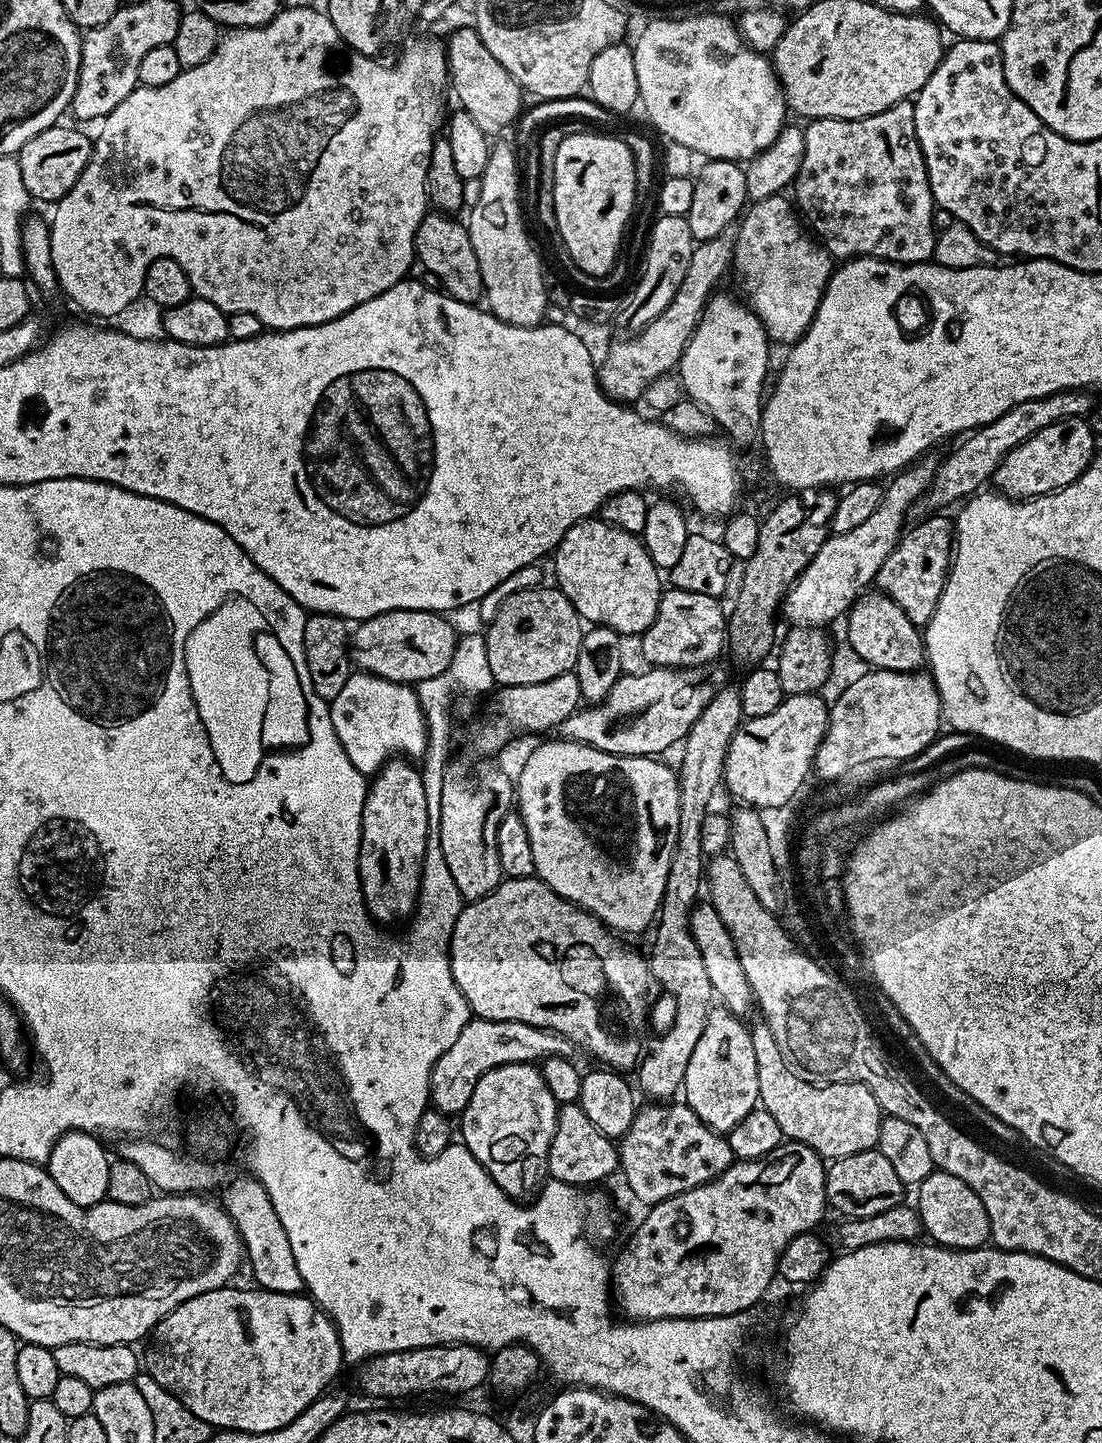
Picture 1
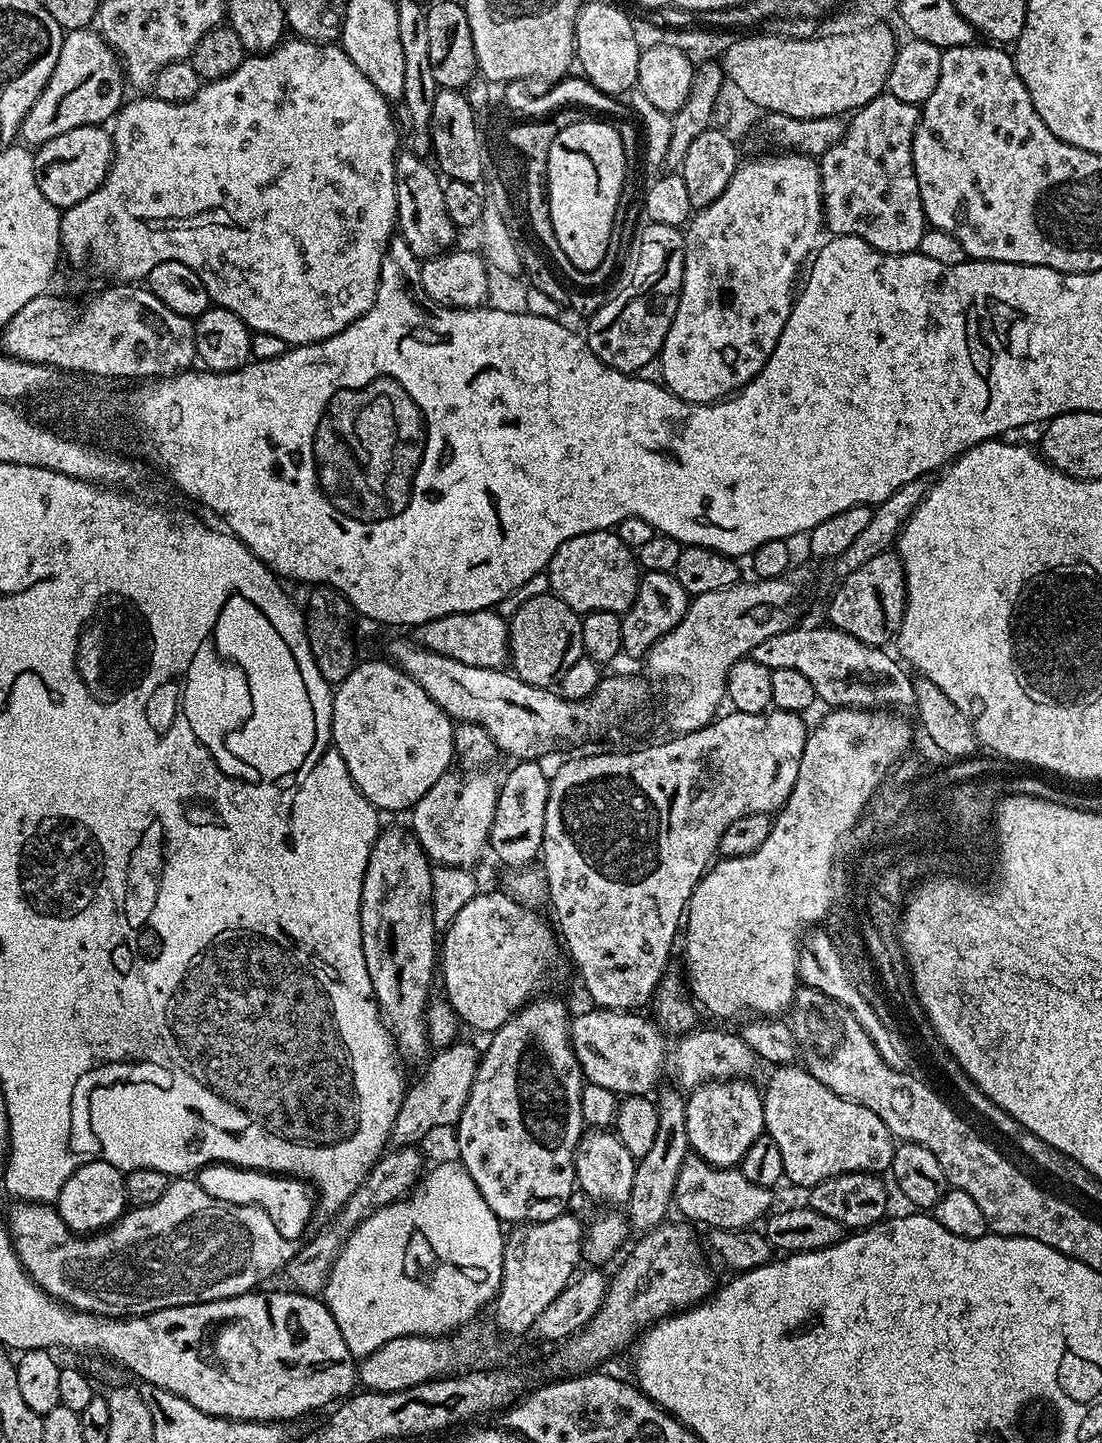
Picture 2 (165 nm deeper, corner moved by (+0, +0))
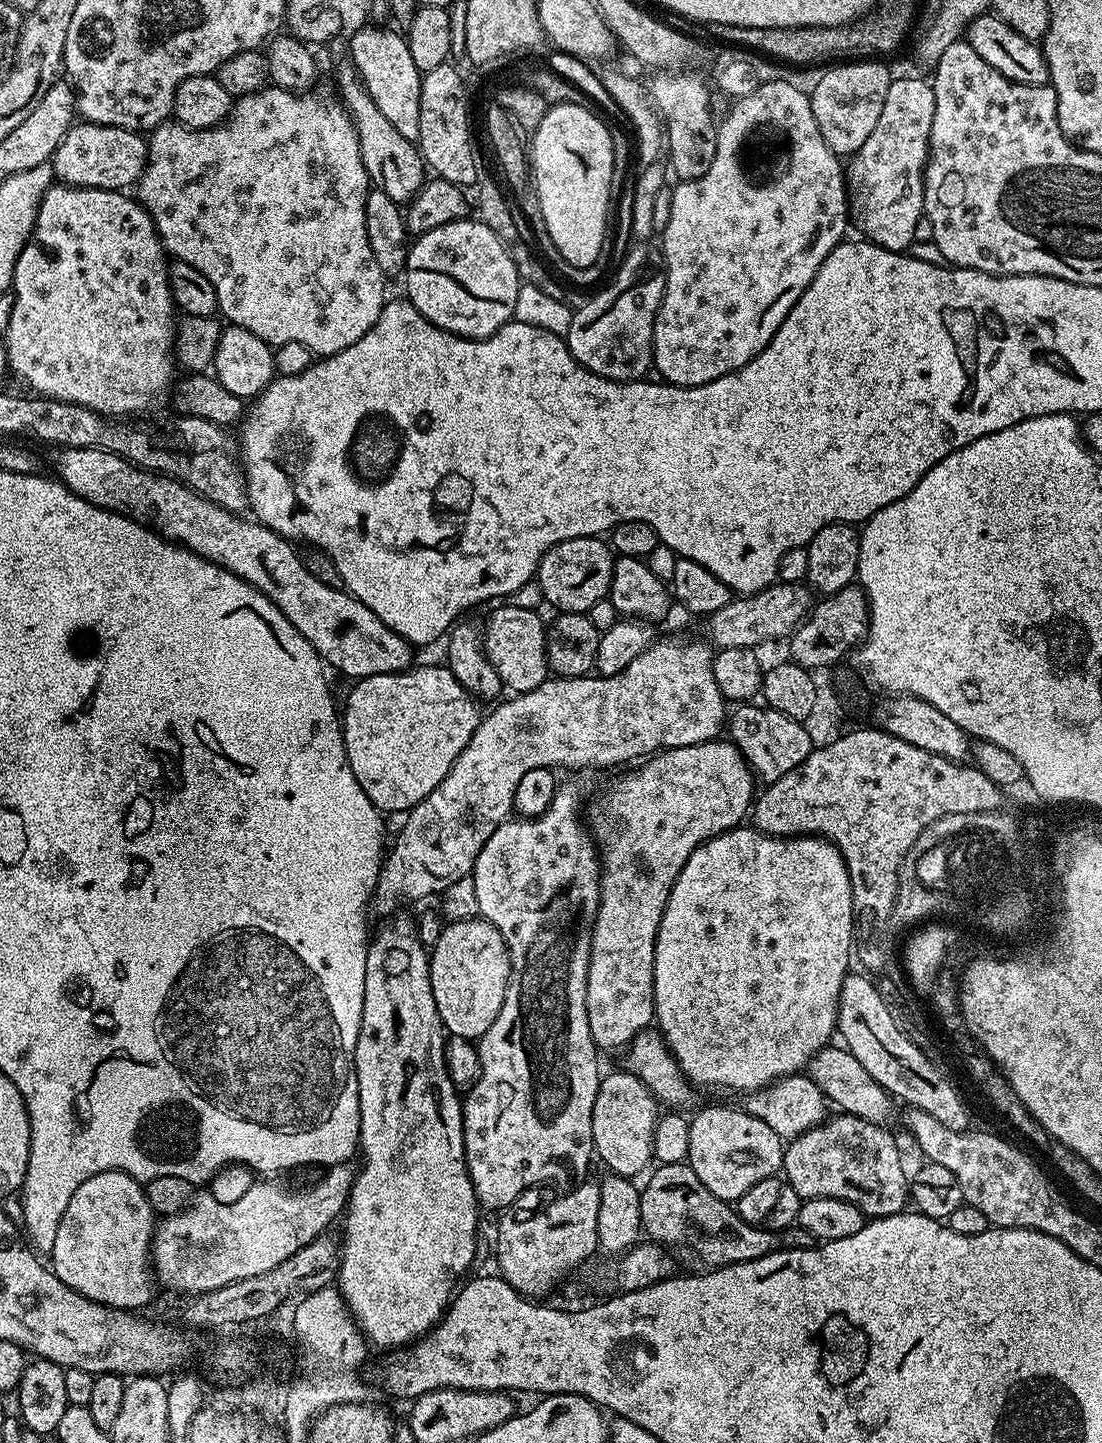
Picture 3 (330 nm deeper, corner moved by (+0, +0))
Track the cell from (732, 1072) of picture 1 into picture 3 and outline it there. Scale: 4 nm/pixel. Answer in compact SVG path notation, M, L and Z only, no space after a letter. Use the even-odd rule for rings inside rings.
M740 1106L702 1109L693 1118L692 1125L690 1123L687 1125L687 1140L686 1163L694 1170L694 1174L698 1174L698 1178L702 1178L702 1186L706 1186L706 1190L710 1190L710 1194L729 1202L734 1202L739 1196L746 1194L746 1190L750 1190L750 1186L754 1186L754 1182L776 1176L784 1166L785 1141L781 1140L778 1134L774 1134L774 1130L770 1130L770 1126L766 1126L766 1122L762 1122L762 1118L754 1118Z

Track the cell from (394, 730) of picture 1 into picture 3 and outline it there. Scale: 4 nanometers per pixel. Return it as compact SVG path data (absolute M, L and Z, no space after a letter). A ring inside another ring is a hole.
M432 664L425 668L416 667L409 667L403 672L379 672L376 676L357 679L353 683L356 685L348 692L348 701L342 704L344 745L346 758L350 758L350 770L354 770L354 778L358 778L358 786L362 786L366 798L370 798L381 813L404 814L425 800L430 790L448 776L458 754L466 750L482 719L477 697L464 689L449 668L435 668Z

